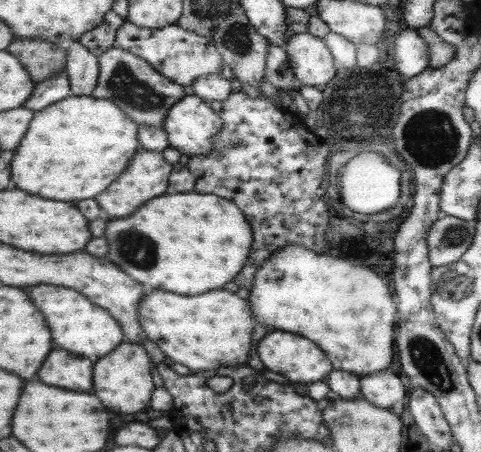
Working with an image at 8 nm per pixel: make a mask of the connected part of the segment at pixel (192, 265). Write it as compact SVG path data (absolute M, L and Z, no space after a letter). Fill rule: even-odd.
M176 192L156 196L136 208L132 216L126 218L109 218L106 220L104 238L110 243L106 257L120 265L134 280L150 289L160 289L182 296L196 296L202 292L222 289L224 284L234 280L250 254L250 246L254 242L252 227L244 213L232 200L218 198L215 194L198 194Z

